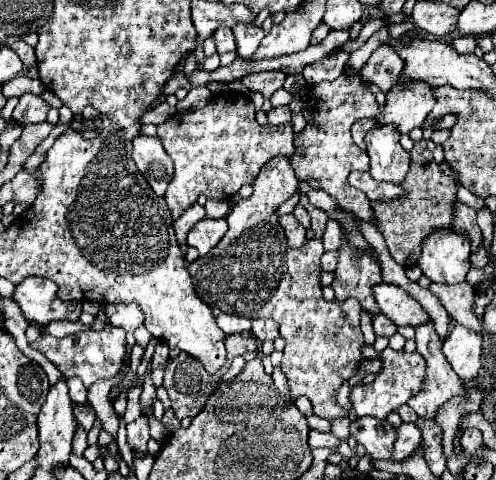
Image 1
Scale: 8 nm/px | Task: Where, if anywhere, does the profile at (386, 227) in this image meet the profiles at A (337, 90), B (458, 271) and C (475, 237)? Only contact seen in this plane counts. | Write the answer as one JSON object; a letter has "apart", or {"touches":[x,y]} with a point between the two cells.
{"A":{"touches":[372,212]},"B":{"touches":[427,237]},"C":{"touches":[452,214]}}

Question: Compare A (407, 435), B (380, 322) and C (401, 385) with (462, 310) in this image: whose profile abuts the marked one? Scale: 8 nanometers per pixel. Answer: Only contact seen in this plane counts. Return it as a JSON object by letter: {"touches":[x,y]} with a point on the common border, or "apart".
{"A":"apart","B":"apart","C":"apart"}

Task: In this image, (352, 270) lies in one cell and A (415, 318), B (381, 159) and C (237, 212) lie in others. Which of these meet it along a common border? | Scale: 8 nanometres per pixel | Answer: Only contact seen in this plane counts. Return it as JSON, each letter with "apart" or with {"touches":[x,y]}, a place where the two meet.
{"A":{"touches":[375,298]},"B":"apart","C":{"touches":[348,299]}}

